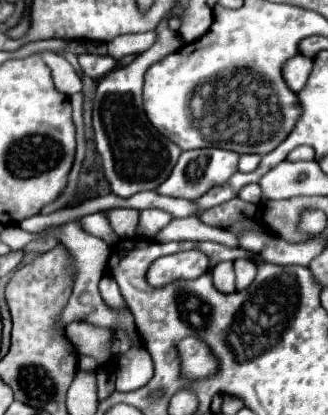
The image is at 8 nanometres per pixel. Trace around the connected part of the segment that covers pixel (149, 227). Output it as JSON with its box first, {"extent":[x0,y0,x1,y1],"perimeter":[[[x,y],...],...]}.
{"extent":[137,209,171,239],"perimeter":[[[145,209],[139,213],[139,227],[137,235],[153,239],[167,223],[171,221],[171,215],[161,209]]]}

